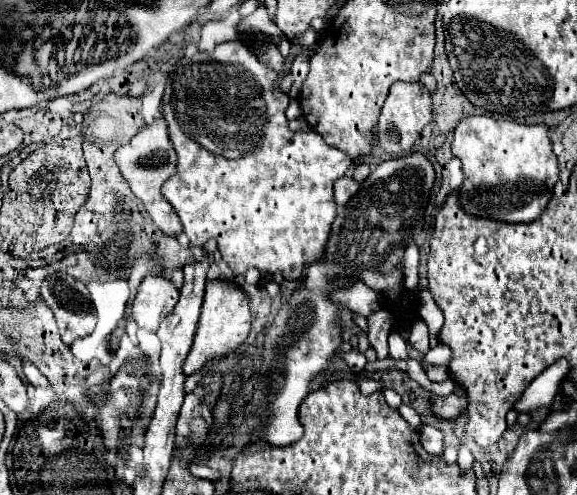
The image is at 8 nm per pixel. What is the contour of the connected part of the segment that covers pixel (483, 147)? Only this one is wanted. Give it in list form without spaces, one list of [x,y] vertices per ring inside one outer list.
[[[467,117],[455,129],[453,155],[461,159],[463,183],[459,187],[459,203],[467,215],[497,219],[507,223],[529,223],[547,207],[553,187],[559,181],[557,157],[551,149],[549,129],[545,125],[519,125],[513,121],[497,121],[491,117]]]

